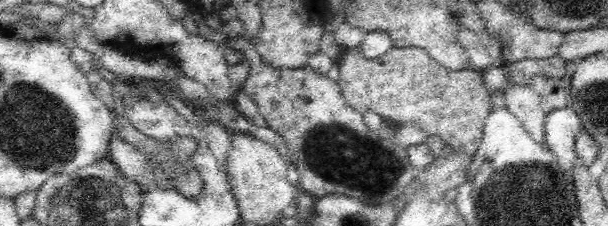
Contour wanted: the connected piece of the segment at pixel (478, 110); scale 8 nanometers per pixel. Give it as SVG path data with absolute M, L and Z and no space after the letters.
M353 46L342 50L337 64L339 89L355 111L365 113L371 109L387 123L416 125L428 136L439 135L448 150L455 153L473 156L477 151L485 120L495 109L482 72L447 70L424 49L415 46L393 46L375 59L363 58L359 46Z

